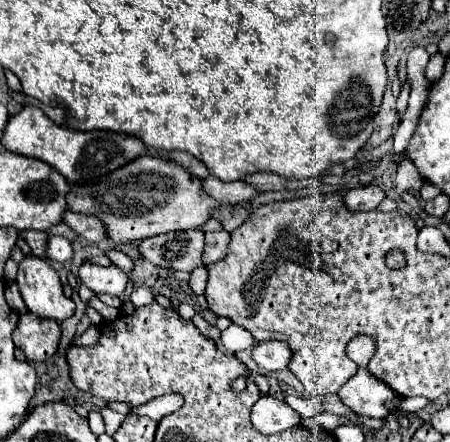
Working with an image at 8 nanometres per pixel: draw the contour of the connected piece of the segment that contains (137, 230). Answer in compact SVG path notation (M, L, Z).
M143 155L131 165L109 173L103 181L87 187L71 187L69 191L69 211L79 211L85 215L97 215L109 231L109 237L117 243L143 241L145 237L169 233L169 231L189 231L203 229L203 225L213 219L213 209L225 207L205 193L203 181L191 175L179 163L163 157Z

